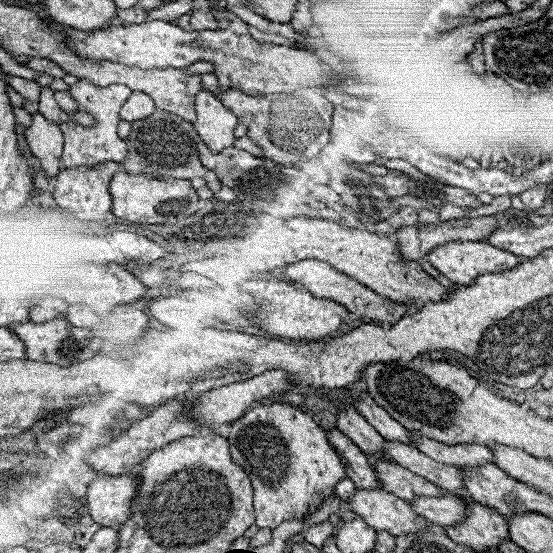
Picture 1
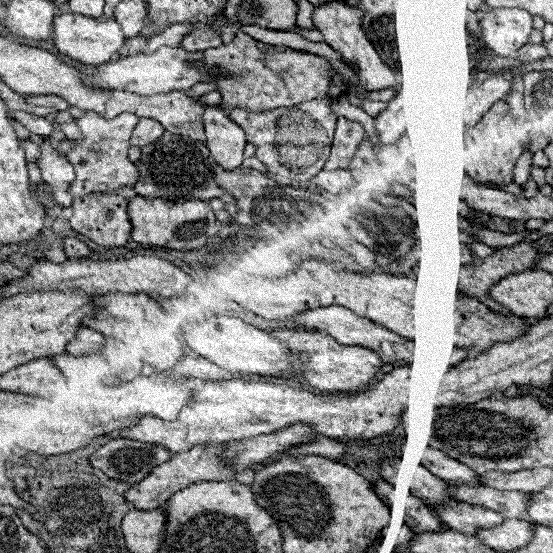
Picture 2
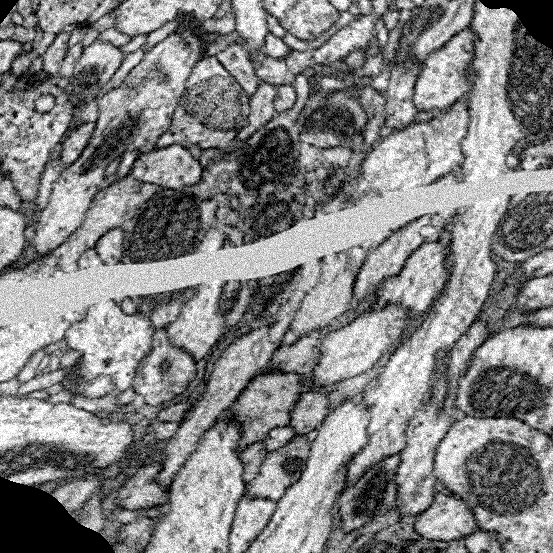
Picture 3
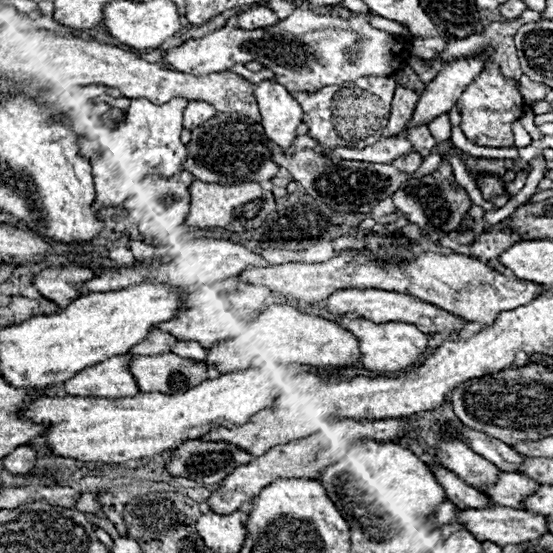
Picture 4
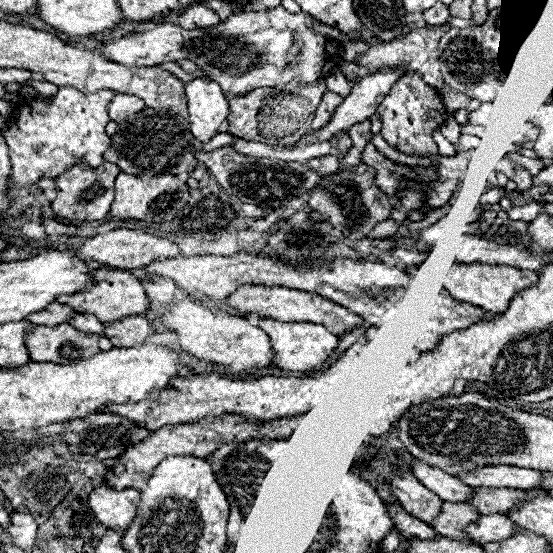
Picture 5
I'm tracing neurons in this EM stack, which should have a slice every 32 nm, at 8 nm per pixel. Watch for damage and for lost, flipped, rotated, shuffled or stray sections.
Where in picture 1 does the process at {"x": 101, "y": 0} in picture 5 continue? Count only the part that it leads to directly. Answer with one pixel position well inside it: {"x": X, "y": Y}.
{"x": 66, "y": 2}

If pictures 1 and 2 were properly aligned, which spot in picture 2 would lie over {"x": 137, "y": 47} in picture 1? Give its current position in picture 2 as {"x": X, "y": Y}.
{"x": 143, "y": 75}

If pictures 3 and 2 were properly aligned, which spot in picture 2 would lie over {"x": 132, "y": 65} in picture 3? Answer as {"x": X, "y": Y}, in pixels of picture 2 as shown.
{"x": 288, "y": 43}

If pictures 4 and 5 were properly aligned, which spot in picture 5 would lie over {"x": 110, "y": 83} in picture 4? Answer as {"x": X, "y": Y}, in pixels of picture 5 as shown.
{"x": 36, "y": 69}

